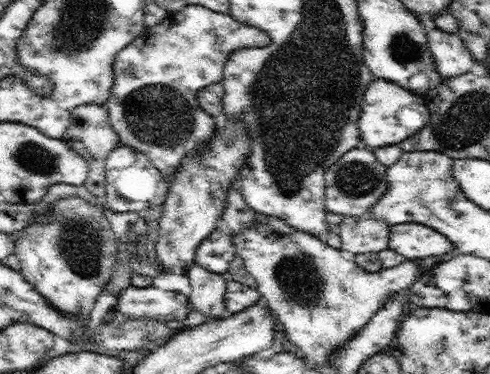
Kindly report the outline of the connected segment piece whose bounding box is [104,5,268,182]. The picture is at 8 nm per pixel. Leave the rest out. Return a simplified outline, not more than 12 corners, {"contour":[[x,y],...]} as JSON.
{"contour":[[188,5],[114,58],[122,145],[172,181],[215,120],[198,91],[262,29]]}

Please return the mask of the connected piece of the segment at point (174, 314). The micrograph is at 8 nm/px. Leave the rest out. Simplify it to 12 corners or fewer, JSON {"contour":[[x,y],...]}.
{"contour":[[156,285],[120,291],[120,318],[184,320],[185,294]]}

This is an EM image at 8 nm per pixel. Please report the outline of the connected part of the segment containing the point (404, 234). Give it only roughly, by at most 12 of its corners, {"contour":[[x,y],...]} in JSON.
{"contour":[[390,226],[388,249],[406,259],[455,251],[430,226]]}

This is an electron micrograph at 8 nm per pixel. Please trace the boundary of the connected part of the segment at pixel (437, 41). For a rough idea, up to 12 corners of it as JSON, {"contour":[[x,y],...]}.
{"contour":[[458,33],[427,34],[436,73],[467,74],[474,57]]}

